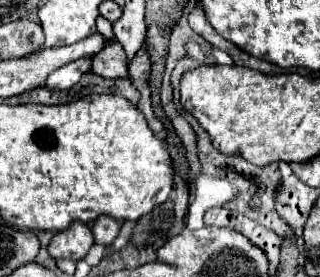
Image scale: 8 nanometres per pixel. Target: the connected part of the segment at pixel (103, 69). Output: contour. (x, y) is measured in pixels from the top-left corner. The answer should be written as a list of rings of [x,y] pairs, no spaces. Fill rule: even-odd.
[[[118,41],[108,43],[102,53],[92,57],[92,73],[106,79],[128,77],[128,57]]]

